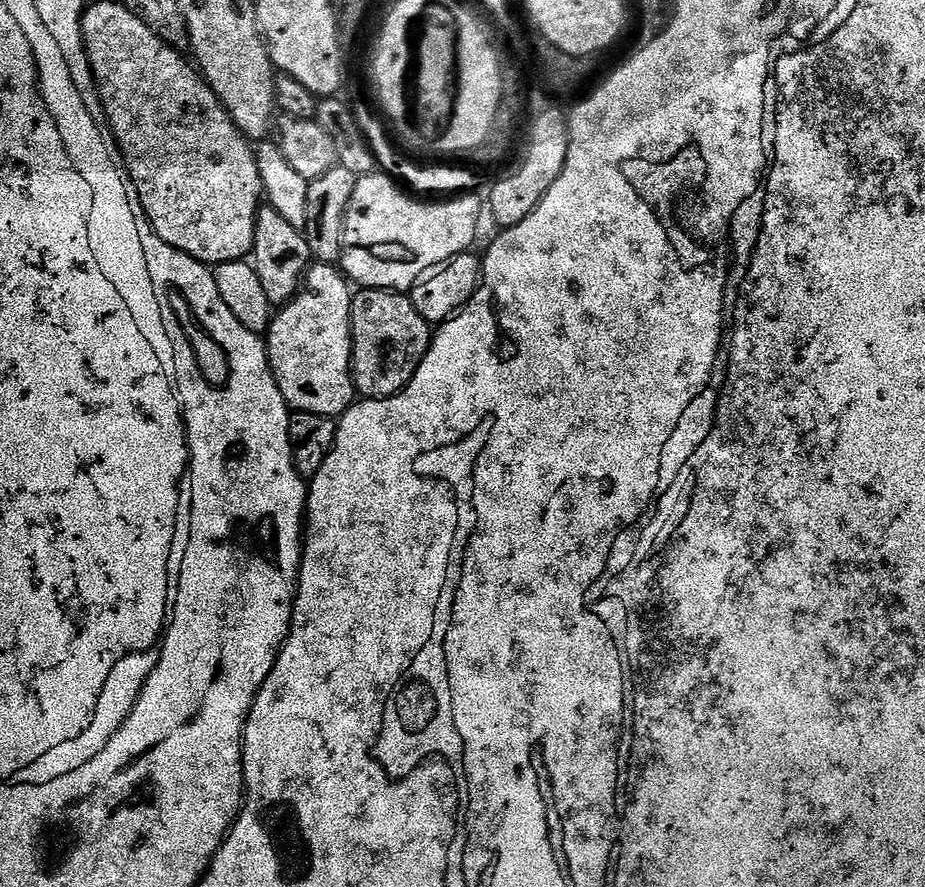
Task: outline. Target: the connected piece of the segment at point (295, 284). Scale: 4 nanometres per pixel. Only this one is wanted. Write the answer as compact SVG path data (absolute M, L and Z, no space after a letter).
M271 206L261 207L256 216L256 233L250 257L258 278L273 306L283 306L300 291L304 277L313 263L312 251L303 231L278 214Z

